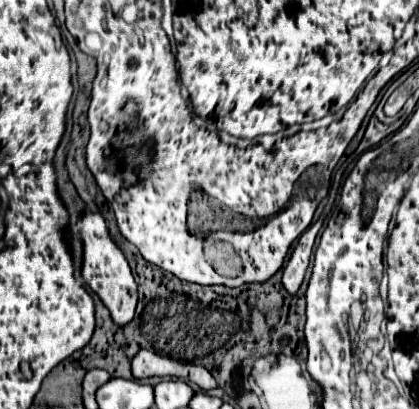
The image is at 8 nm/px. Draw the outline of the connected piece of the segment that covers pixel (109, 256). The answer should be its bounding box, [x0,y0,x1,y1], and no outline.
[78,211,138,325]

